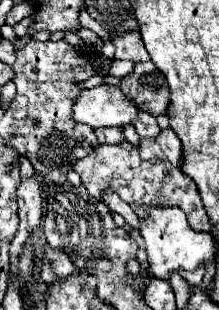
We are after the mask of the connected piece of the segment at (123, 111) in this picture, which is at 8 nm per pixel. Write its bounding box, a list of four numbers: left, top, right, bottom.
[74,85,136,129]

